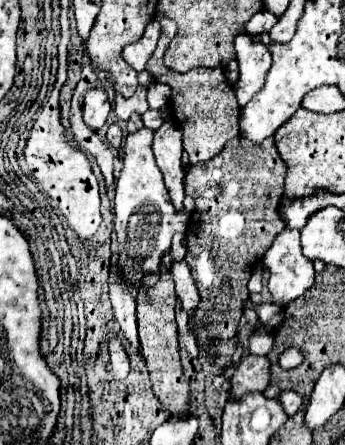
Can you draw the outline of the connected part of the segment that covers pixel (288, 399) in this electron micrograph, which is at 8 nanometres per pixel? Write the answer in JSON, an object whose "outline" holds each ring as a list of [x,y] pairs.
{"outline":[[[290,390],[290,392],[280,394],[276,400],[284,406],[284,412],[286,412],[288,416],[296,414],[296,412],[298,412],[298,408],[300,408],[300,404],[302,404],[302,398],[300,398],[296,392],[292,392],[292,390]]]}

